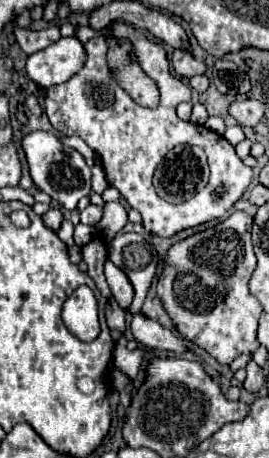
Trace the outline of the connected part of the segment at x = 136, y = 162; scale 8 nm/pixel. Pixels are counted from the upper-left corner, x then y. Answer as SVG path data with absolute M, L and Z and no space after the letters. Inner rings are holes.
M112 23L110 27L114 37L124 37L132 41L134 53L142 69L148 77L152 77L158 83L160 107L144 109L138 103L134 103L124 89L120 89L120 85L112 79L110 67L106 63L106 37L98 35L84 45L88 55L86 65L66 83L54 85L46 91L44 109L52 127L62 135L78 135L88 143L88 147L100 157L108 183L122 193L122 197L130 203L132 209L140 211L146 231L156 233L160 237L172 237L182 229L196 227L210 219L222 217L248 189L252 181L252 169L242 163L242 159L234 151L234 145L230 145L222 135L202 125L182 121L176 115L176 105L182 101L190 101L190 87L178 77L172 77L164 47L160 43L148 41L132 25ZM180 143L198 145L206 151L206 155L210 155L212 179L206 185L206 189L200 191L200 195L194 195L192 199L180 205L170 205L158 197L152 185L152 177L160 163L160 155L166 155L172 147ZM218 189L222 189L222 193L218 193Z

